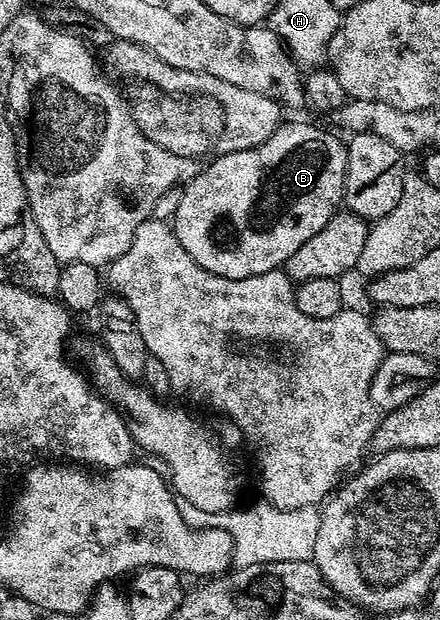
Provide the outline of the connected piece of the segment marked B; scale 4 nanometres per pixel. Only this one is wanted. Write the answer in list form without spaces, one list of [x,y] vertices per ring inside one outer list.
[[[284,121],[261,145],[218,155],[183,187],[181,205],[177,205],[173,220],[175,236],[181,241],[181,249],[201,269],[214,275],[244,279],[278,271],[340,210],[346,172],[347,149],[342,138],[311,123]]]

